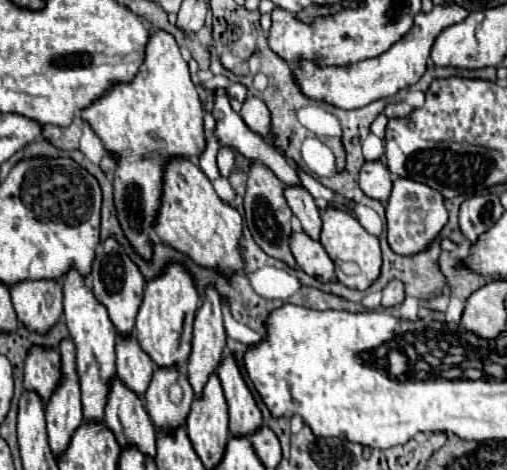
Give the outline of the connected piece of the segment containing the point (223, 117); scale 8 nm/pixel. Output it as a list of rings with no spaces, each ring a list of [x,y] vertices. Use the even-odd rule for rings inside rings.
[[[224,94],[216,96],[216,104],[214,104],[214,120],[216,120],[216,128],[212,132],[210,138],[206,138],[206,148],[202,150],[200,154],[200,160],[198,160],[198,166],[200,170],[210,178],[210,180],[216,180],[220,178],[220,172],[218,172],[218,166],[216,166],[216,152],[220,150],[220,146],[230,146],[232,150],[236,150],[238,154],[250,158],[250,160],[260,160],[262,164],[266,164],[276,176],[278,180],[282,180],[284,184],[292,186],[292,184],[298,184],[298,176],[296,176],[296,170],[288,164],[288,160],[270,144],[266,142],[260,134],[252,132],[248,126],[244,126],[244,120],[240,118],[240,114],[236,114],[228,102],[228,98]]]

